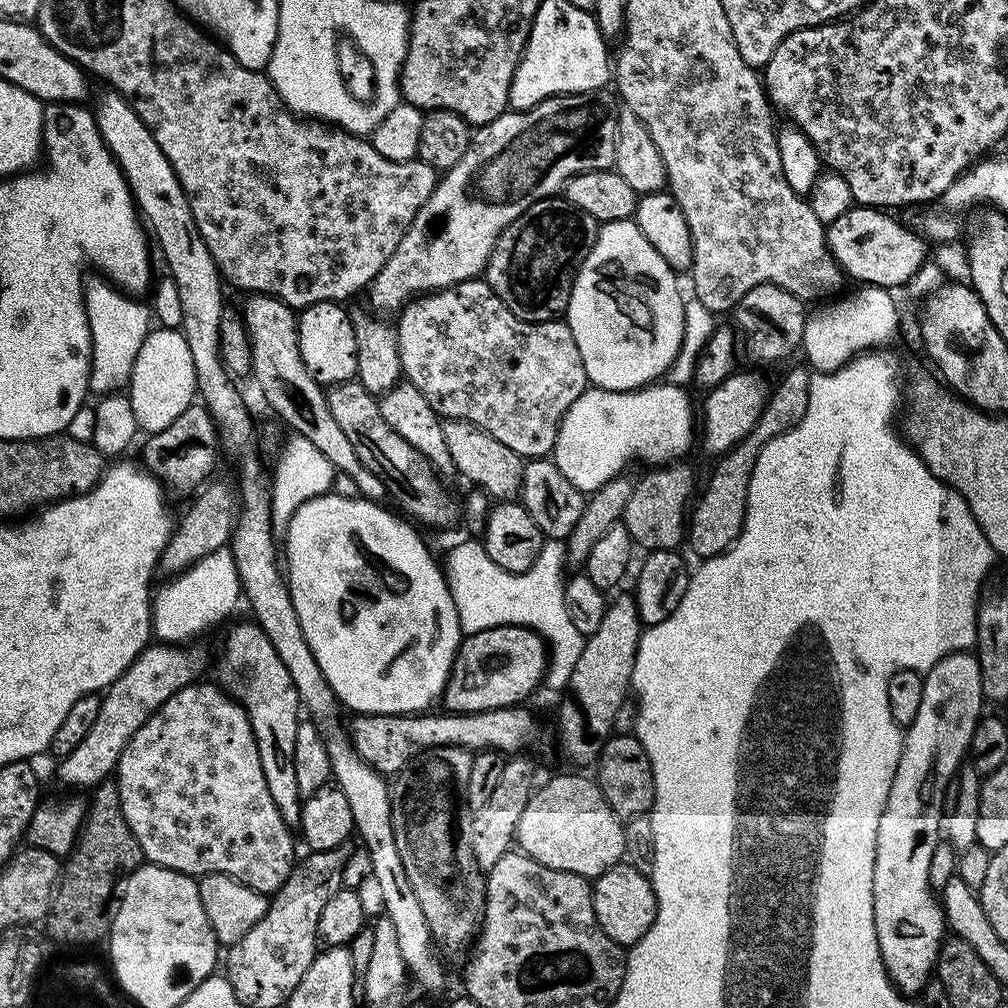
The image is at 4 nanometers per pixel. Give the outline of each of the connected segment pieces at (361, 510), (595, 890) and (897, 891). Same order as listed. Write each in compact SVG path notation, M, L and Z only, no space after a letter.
M325 494L313 497L311 500L305 501L304 504L298 506L296 512L292 517L289 518L286 523L286 530L288 530L288 568L286 564L286 583L288 585L288 592L292 596L292 601L294 602L294 610L298 610L298 622L302 626L302 634L306 634L306 642L310 646L310 650L314 654L314 658L318 662L318 666L322 670L322 674L326 678L326 682L332 688L332 692L336 695L337 701L341 705L344 704L348 708L353 708L353 713L363 714L365 716L370 716L373 718L379 718L382 716L402 716L405 713L412 714L424 714L429 711L428 708L432 703L439 701L444 694L444 688L448 684L448 676L452 672L452 659L456 657L456 649L460 646L460 641L462 639L462 633L460 630L459 616L456 613L455 604L451 598L451 591L448 589L448 581L446 579L445 573L436 565L436 560L434 557L428 553L428 548L426 545L420 541L420 536L407 524L409 521L407 519L399 520L392 512L387 512L380 504L375 504L372 500L360 500L356 496L352 497L342 497L335 494Z
M630 862L616 864L592 884L592 909L600 929L616 944L631 946L647 934L649 926L656 921L656 895L651 879L639 872Z
M975 655L944 656L928 671L922 686L922 706L918 706L918 714L907 725L904 748L900 752L888 801L884 803L884 813L878 822L874 862L874 926L888 976L904 994L920 994L928 987L936 972L936 961L940 959L940 945L946 939L944 912L936 901L937 893L928 883L928 871L930 858L934 858L936 845L942 840L941 808L944 791L949 780L957 775L961 767L959 764L963 760L965 763L969 755L972 735L982 716L980 700L982 701L982 677L980 662Z

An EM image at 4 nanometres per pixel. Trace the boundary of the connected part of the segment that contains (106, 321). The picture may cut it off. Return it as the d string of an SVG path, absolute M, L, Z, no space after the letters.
M96 280L90 282L88 306L96 334L96 368L91 368L89 389L97 394L112 394L132 379L134 358L138 358L138 350L151 329L152 312L149 307L142 310L136 305L125 305L112 290L96 288Z

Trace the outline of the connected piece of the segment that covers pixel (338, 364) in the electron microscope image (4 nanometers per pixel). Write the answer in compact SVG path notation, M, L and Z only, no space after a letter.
M331 300L303 309L298 316L298 342L306 370L321 386L335 386L356 376L356 326L343 303Z

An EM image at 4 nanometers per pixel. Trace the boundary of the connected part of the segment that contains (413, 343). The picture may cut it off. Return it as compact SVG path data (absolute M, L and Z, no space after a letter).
M484 278L417 295L403 305L402 311L400 321L394 324L400 371L407 383L422 390L436 413L448 420L469 420L498 438L502 446L510 446L521 458L544 458L555 449L560 420L586 384L584 367L570 352L568 357L567 350L560 345L574 345L574 334L567 322L560 318L539 324L520 320Z

